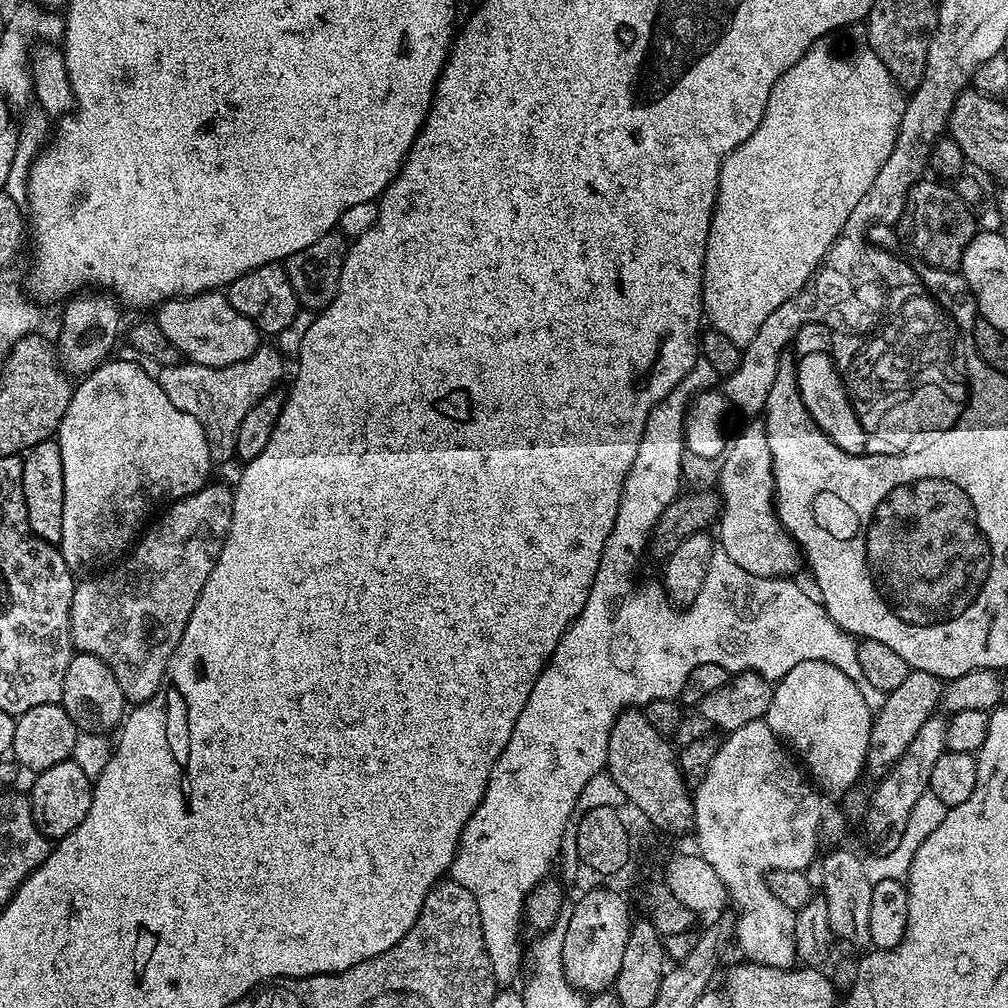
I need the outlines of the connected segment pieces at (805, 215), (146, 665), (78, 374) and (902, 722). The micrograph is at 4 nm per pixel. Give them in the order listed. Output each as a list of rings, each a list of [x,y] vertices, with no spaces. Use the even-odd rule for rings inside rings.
[[[833,34],[818,38],[810,46],[810,50],[806,50],[806,54],[798,58],[794,66],[790,66],[790,70],[780,75],[778,82],[774,82],[774,90],[770,90],[770,98],[766,102],[762,122],[758,122],[758,130],[754,130],[754,134],[750,134],[750,138],[746,138],[746,142],[739,144],[722,162],[716,205],[712,211],[704,255],[704,310],[707,323],[736,345],[745,346],[751,342],[762,322],[766,322],[766,318],[770,318],[770,314],[774,314],[774,310],[778,310],[782,302],[794,296],[811,278],[812,272],[819,266],[823,256],[839,239],[841,230],[846,226],[846,218],[850,218],[850,210],[854,210],[862,194],[870,190],[874,178],[878,178],[878,170],[882,170],[882,162],[886,162],[886,158],[890,158],[890,150],[894,150],[894,142],[898,138],[898,126],[902,126],[905,93],[894,82],[890,70],[882,66],[882,58],[878,58],[878,54],[868,45],[863,35],[844,35],[848,34]]]
[[[209,482],[194,494],[169,503],[157,518],[156,525],[139,537],[138,543],[119,561],[121,564],[117,568],[77,583],[70,606],[72,647],[76,652],[102,658],[102,662],[114,670],[114,678],[118,678],[118,686],[122,686],[125,701],[133,705],[155,696],[166,679],[170,658],[186,630],[186,622],[190,622],[198,594],[202,594],[202,586],[206,586],[206,578],[210,578],[210,570],[214,570],[230,530],[232,493],[229,485],[227,488],[224,484]]]
[[[88,290],[73,295],[65,304],[68,305],[60,316],[60,333],[54,339],[56,356],[69,377],[83,378],[113,355],[112,343],[120,332],[121,305],[115,295],[104,290]]]
[[[914,668],[908,671],[898,690],[885,695],[884,705],[875,709],[868,743],[866,772],[869,777],[873,776],[873,781],[882,779],[896,765],[898,758],[902,758],[902,750],[910,746],[914,734],[918,734],[919,728],[926,723],[926,718],[937,715],[944,688],[945,681],[940,677]]]

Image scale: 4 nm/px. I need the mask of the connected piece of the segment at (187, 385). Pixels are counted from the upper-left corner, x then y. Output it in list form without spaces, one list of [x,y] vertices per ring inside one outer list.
[[[261,346],[250,354],[250,358],[221,368],[191,362],[169,364],[162,370],[159,382],[162,390],[166,390],[166,398],[170,398],[178,410],[198,418],[213,461],[220,465],[235,457],[238,426],[242,426],[242,418],[246,418],[258,401],[279,385],[276,383],[284,376],[284,365],[286,360],[276,346]]]

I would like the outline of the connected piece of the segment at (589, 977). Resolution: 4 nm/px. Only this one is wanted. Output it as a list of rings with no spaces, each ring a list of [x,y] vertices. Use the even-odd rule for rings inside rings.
[[[592,888],[577,904],[573,903],[571,909],[570,926],[566,926],[566,946],[562,946],[562,966],[566,970],[566,978],[584,994],[611,989],[622,966],[622,954],[626,954],[626,942],[634,923],[633,917],[628,917],[628,904],[608,888]]]

